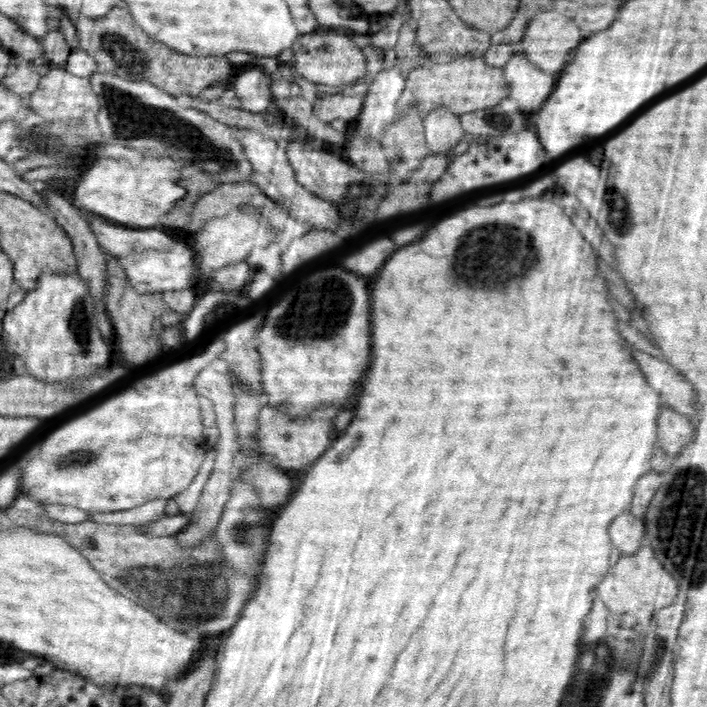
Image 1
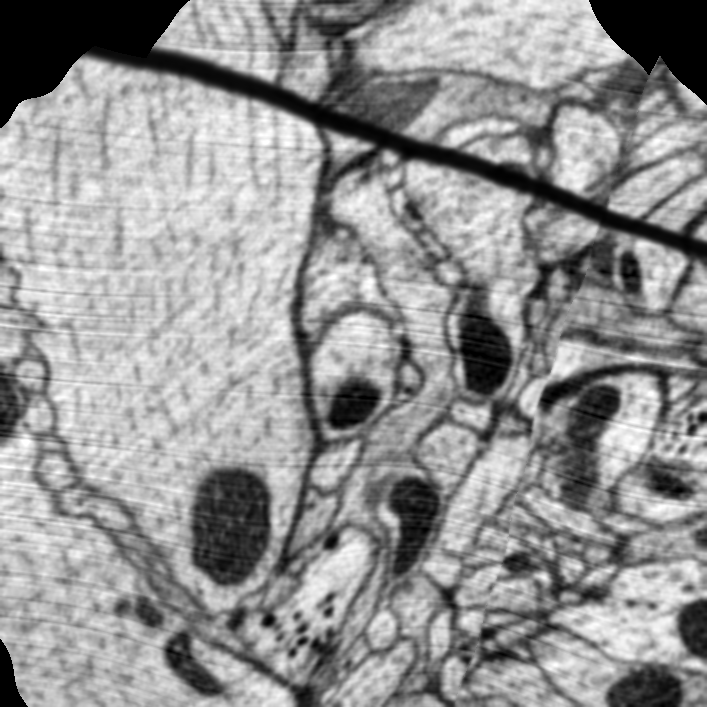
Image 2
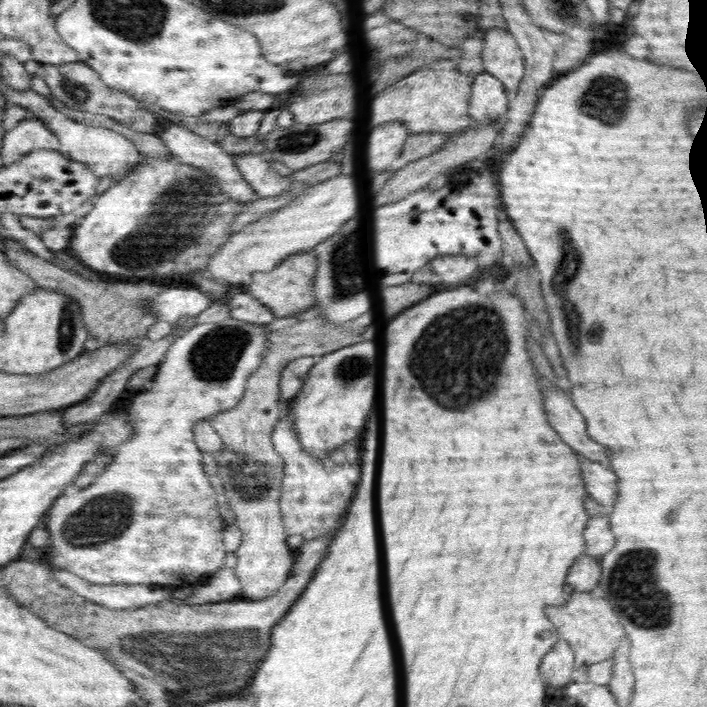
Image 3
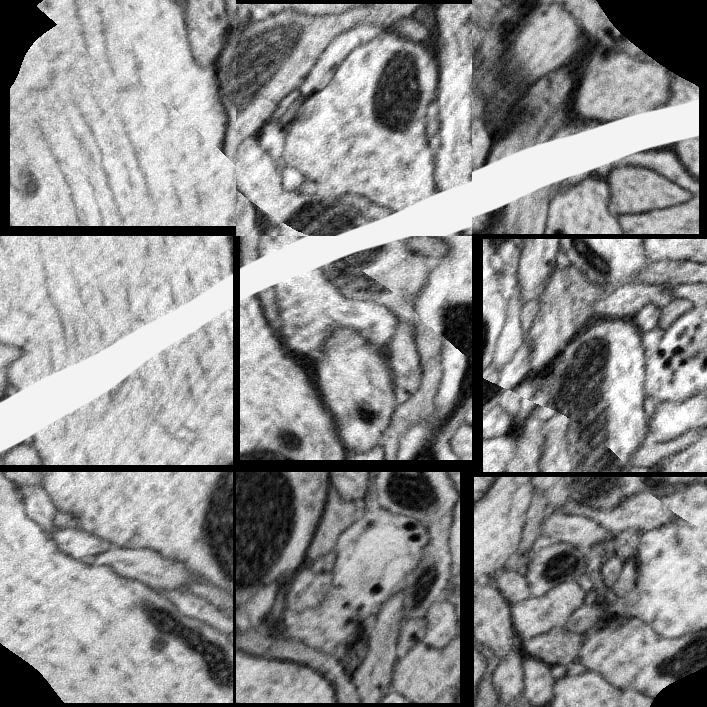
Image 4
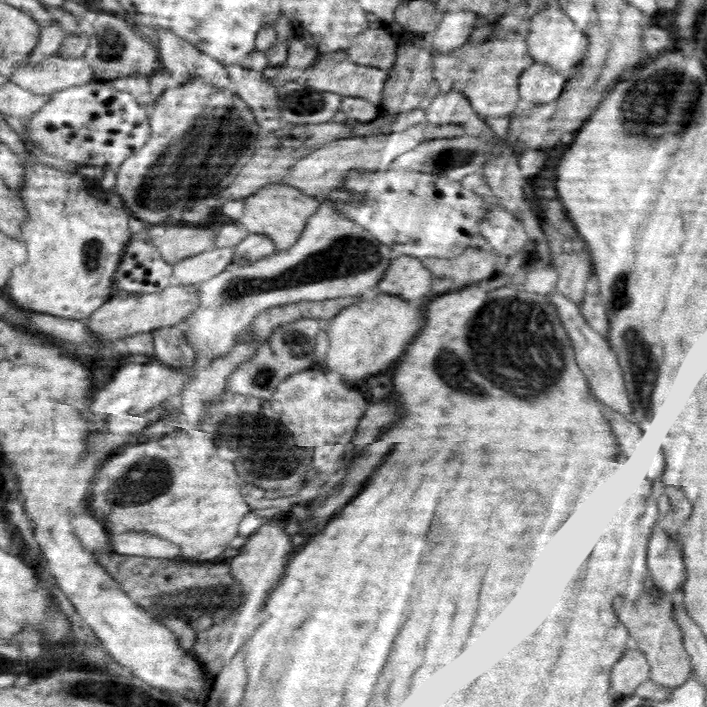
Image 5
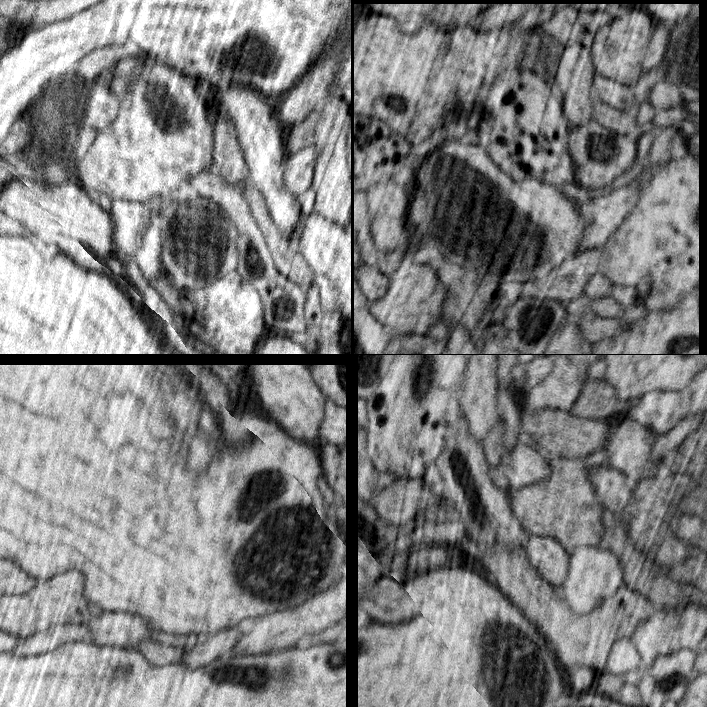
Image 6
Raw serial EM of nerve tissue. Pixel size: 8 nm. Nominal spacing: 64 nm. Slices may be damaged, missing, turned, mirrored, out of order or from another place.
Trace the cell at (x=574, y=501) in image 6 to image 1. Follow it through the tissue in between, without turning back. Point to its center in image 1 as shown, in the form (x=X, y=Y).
(x=468, y=84)

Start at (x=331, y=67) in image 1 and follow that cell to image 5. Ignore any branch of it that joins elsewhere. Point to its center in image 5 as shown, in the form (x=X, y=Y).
(x=348, y=79)

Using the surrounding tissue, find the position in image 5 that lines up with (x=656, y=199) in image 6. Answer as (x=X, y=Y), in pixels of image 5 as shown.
(x=157, y=0)

